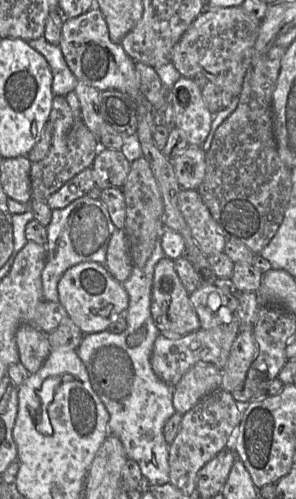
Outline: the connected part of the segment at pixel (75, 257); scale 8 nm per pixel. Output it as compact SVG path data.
M86 194L63 209L52 210L52 219L46 229L47 259L41 274L43 297L45 301L58 302L58 283L67 269L83 262L97 262L105 266L108 244L117 228L106 205Z

